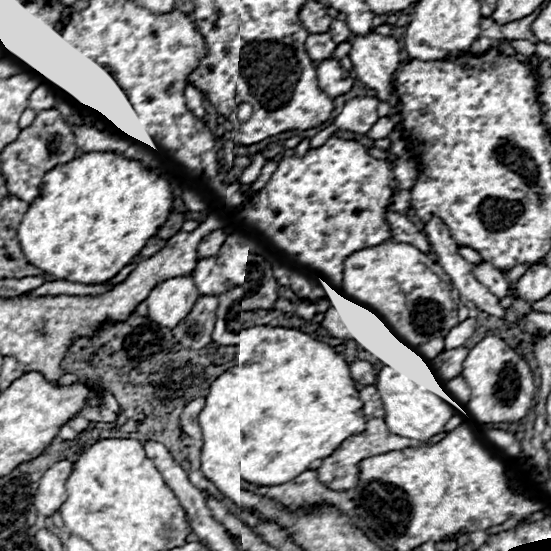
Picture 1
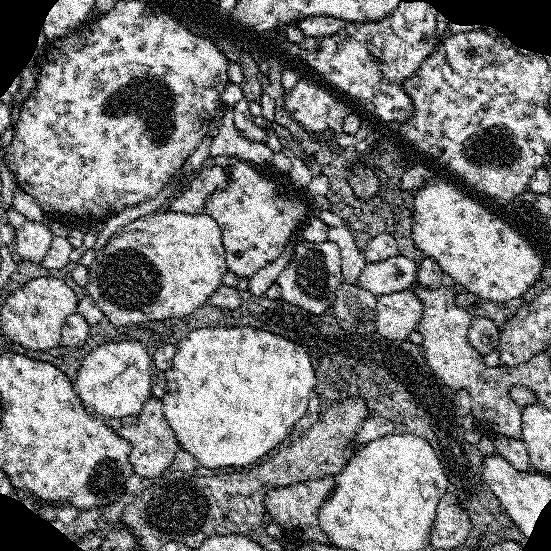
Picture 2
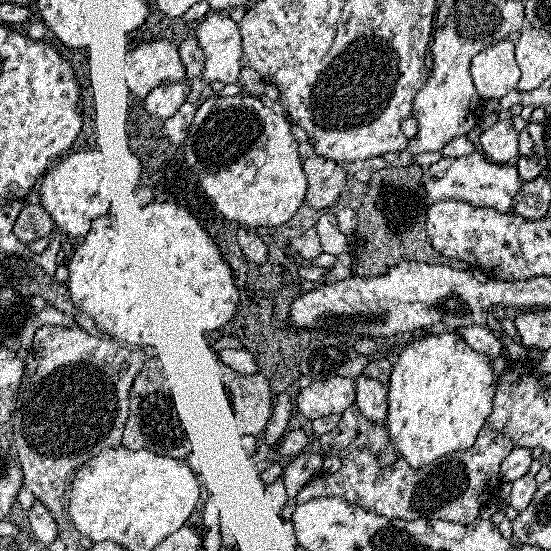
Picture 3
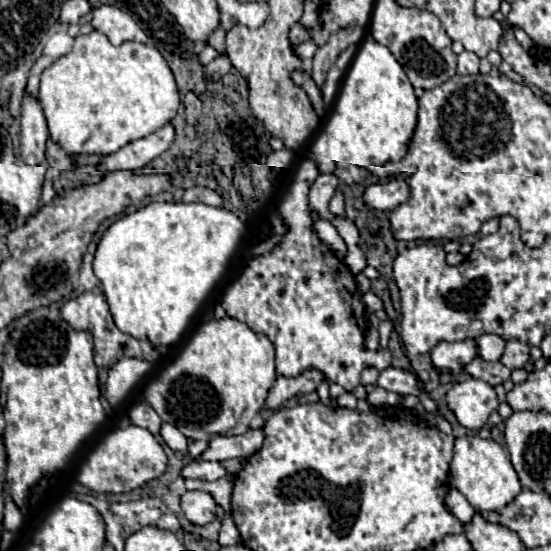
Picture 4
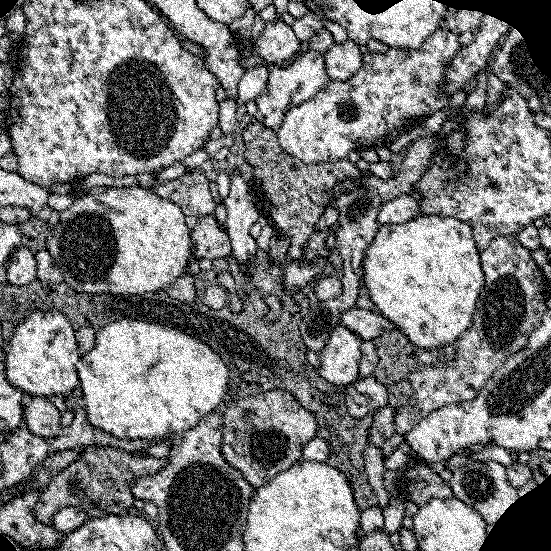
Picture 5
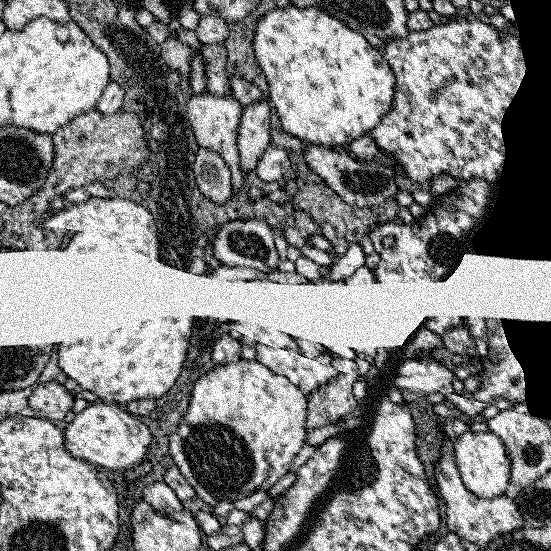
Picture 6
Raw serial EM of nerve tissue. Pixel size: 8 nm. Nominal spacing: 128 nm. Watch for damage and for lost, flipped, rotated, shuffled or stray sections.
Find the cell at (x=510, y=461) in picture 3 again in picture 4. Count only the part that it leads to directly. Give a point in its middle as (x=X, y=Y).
(x=468, y=63)

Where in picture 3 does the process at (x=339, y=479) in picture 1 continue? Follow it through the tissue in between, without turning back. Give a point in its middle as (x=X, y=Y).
(x=34, y=222)

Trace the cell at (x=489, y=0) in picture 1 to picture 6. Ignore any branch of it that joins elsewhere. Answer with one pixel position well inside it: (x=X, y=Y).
(x=549, y=502)

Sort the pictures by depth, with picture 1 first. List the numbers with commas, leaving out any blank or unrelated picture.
1, 4, 2, 6, 5, 3

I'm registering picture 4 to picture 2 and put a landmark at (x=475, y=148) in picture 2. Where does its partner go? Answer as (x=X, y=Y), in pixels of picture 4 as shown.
(x=471, y=138)

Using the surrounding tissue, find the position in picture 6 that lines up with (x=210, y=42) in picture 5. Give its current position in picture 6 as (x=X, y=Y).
(x=434, y=436)

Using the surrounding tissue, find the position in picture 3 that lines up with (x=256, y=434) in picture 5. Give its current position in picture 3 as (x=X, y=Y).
(x=159, y=398)

